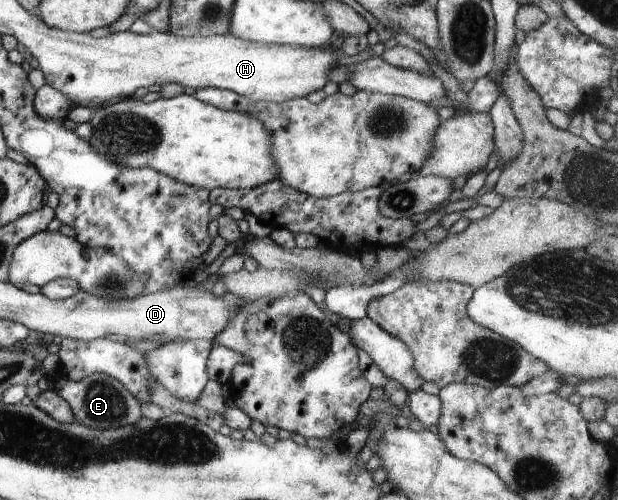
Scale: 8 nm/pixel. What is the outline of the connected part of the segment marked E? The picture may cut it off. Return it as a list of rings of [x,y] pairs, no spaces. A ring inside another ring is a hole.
[[[93,373],[79,382],[61,377],[54,383],[54,390],[69,403],[76,420],[86,427],[103,431],[119,429],[125,425],[133,425],[143,417],[138,399],[121,382],[106,374]]]

